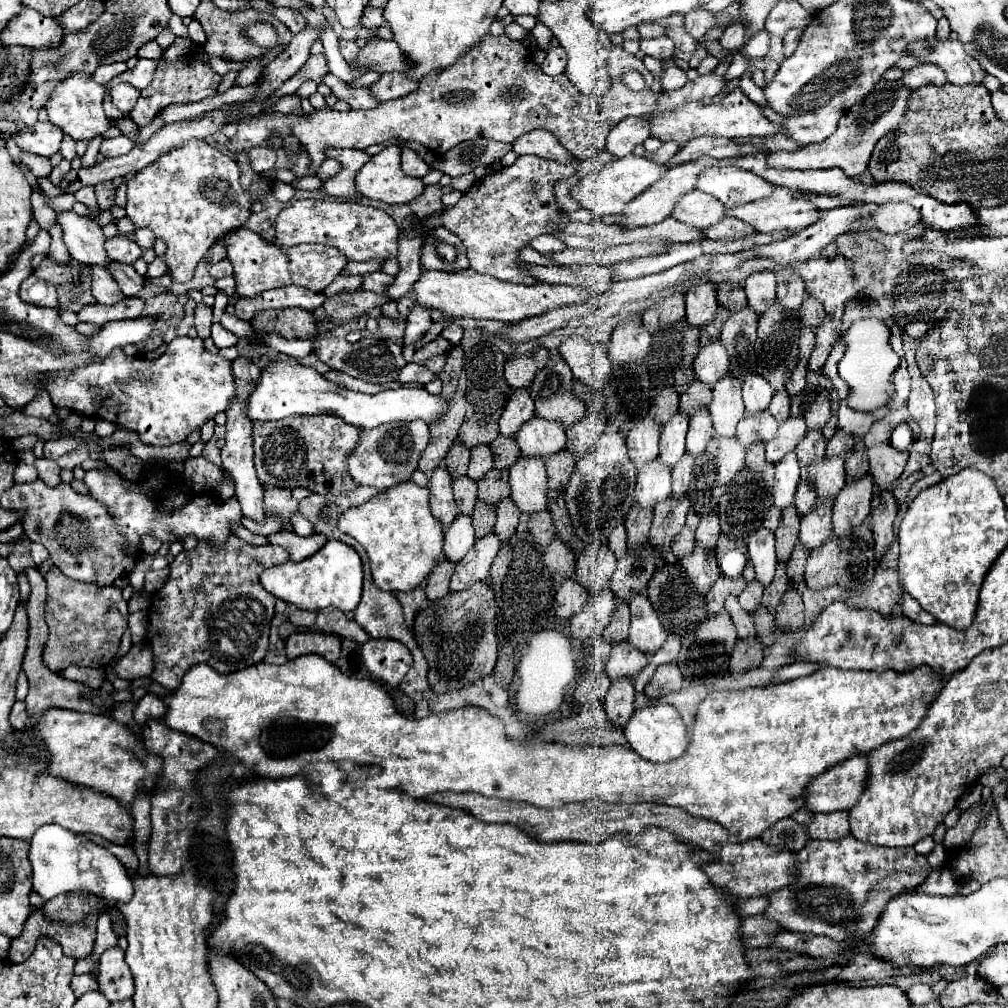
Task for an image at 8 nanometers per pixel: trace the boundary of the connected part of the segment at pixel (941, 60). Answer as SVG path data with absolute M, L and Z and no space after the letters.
M934 38L932 42L920 42L918 46L914 46L914 50L910 50L908 56L940 66L946 72L948 82L956 86L982 84L988 74L978 60L974 60L970 54L964 52L964 46L960 40L942 42Z

